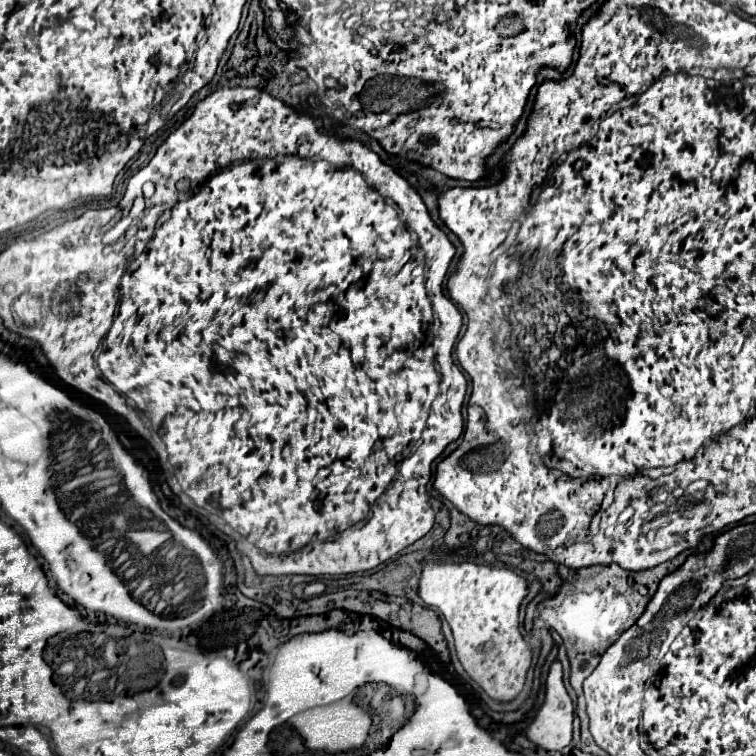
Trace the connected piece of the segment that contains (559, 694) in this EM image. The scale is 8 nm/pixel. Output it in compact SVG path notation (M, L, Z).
M554 662L546 680L546 700L528 728L530 742L544 750L562 750L572 742L574 702L562 680L562 664Z

